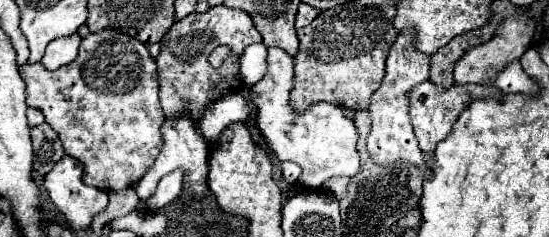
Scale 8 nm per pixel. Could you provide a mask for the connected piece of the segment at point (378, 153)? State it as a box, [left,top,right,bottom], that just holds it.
[367,29,431,179]

